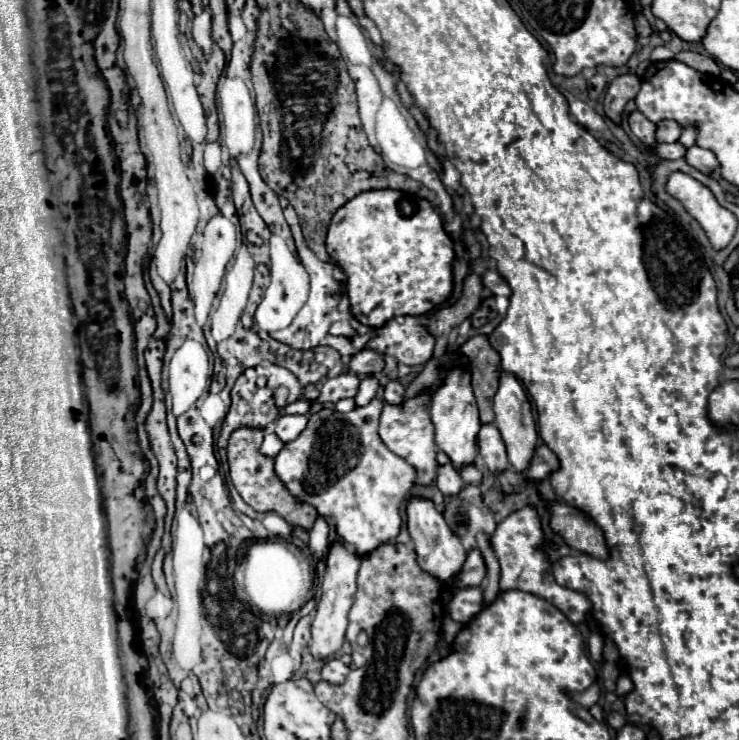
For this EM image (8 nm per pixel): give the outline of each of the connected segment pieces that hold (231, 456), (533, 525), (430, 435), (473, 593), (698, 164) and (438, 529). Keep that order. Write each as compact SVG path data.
M240 427L240 429L232 431L226 451L228 451L228 465L230 465L230 477L232 477L234 487L238 489L242 499L254 511L276 511L278 515L282 515L292 525L296 525L296 527L300 527L304 531L310 531L316 517L318 517L316 509L312 509L312 505L308 505L306 501L300 501L300 499L292 497L292 493L288 493L288 489L284 489L284 483L276 477L274 459L260 453L262 439L264 439L262 429Z
M526 505L510 513L490 535L490 543L502 567L502 577L500 577L502 593L510 589L534 593L556 605L572 623L582 623L586 619L586 613L592 609L588 597L584 597L584 593L576 593L574 589L564 589L562 585L556 585L552 577L552 563L548 559L548 553L544 551L544 531L534 505Z
M434 389L422 393L422 395L414 397L414 399L404 401L400 407L386 403L384 409L382 409L380 429L378 429L378 433L380 433L382 441L386 443L386 447L392 453L396 453L398 457L402 457L404 461L408 461L412 467L416 467L416 471L418 471L416 483L420 483L420 485L430 485L432 479L436 477L436 469L438 469L434 427L432 427L430 415L428 415L428 399L432 397L432 393L434 393Z
M468 587L462 591L456 591L450 605L448 605L448 615L460 623L472 621L476 613L482 609L482 589L480 587Z
M698 145L690 147L684 155L684 159L688 161L688 165L692 165L694 169L702 171L702 173L712 173L716 167L718 167L718 161L716 161L716 155L708 149L702 149Z
M410 497L406 503L406 519L408 519L408 533L414 541L418 565L438 577L442 583L448 581L452 575L458 575L458 571L464 565L466 549L462 547L460 539L454 535L454 531L446 525L444 517L436 511L434 503L426 497Z

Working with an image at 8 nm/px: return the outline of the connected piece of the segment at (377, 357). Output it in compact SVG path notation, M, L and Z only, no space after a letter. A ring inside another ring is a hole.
M362 349L352 357L350 369L358 375L378 373L378 371L384 369L384 357L380 353L376 353L374 349Z

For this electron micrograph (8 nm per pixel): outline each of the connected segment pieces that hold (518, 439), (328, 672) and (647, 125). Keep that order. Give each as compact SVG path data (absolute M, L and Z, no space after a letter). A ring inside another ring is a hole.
M504 371L500 375L500 387L498 387L498 393L494 397L494 413L496 413L494 423L500 429L502 439L506 443L510 465L516 471L524 471L528 467L532 455L534 455L534 445L536 445L538 433L536 433L536 423L534 423L534 417L532 417L532 407L530 407L528 395L526 395L524 387L520 385L520 381L508 371Z
M330 659L322 667L322 679L332 685L340 685L348 673L350 673L350 667L346 667L340 659Z
M634 111L634 113L628 117L628 123L630 123L630 131L632 131L632 135L634 135L642 145L650 147L650 145L656 143L656 141L654 141L656 123L648 121L648 119L646 119L642 113L638 113L638 111Z

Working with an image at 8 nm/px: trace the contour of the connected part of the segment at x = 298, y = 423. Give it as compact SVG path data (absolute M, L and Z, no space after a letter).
M280 415L274 427L274 433L284 441L292 441L296 439L308 425L308 417L306 415Z

